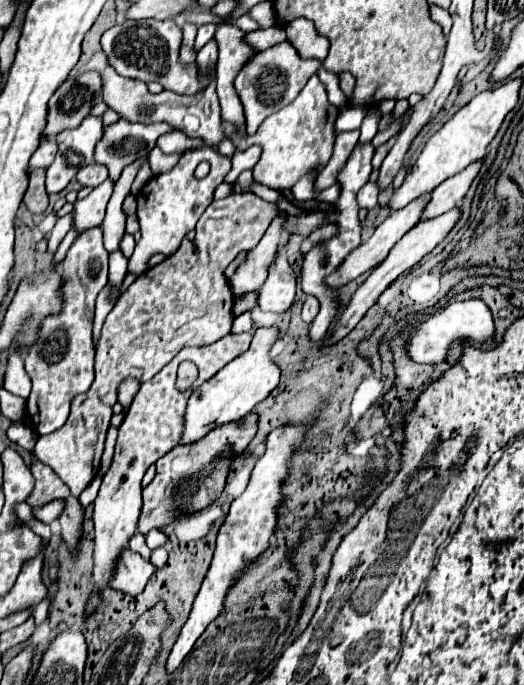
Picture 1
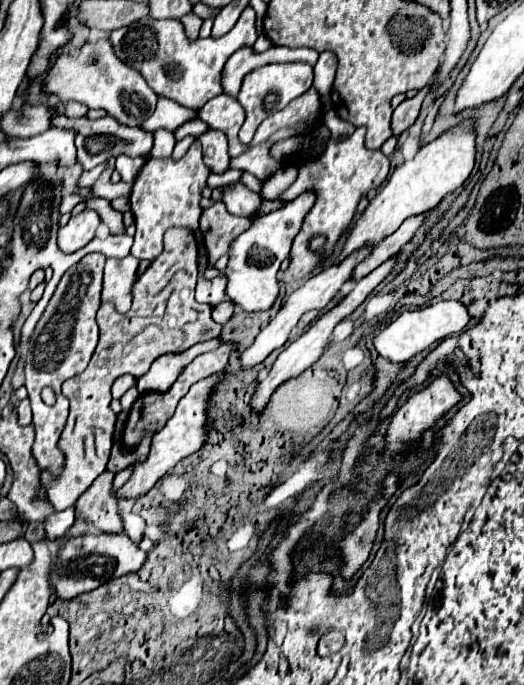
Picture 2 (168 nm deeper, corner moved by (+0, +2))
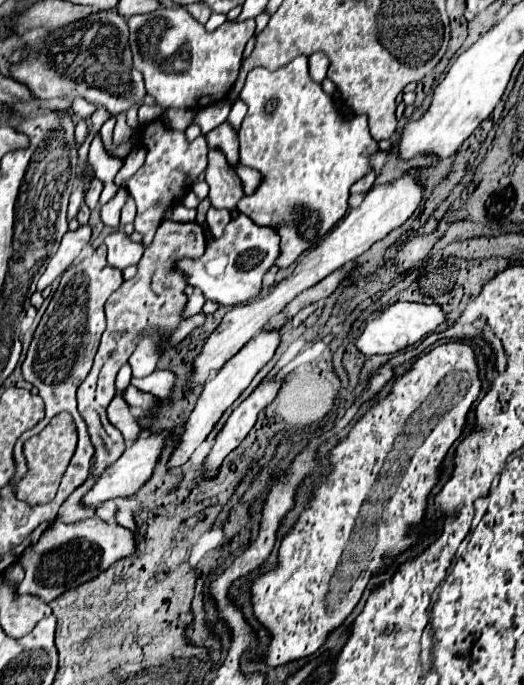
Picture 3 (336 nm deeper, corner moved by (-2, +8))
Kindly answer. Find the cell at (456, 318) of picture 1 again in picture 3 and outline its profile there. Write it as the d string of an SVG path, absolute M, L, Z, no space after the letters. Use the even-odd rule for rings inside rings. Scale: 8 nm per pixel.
M394 303L390 305L388 309L384 309L378 317L370 319L362 331L362 335L356 339L356 349L362 353L362 355L392 355L392 353L398 353L414 343L418 343L424 335L436 331L436 327L440 323L444 323L446 319L446 313L438 307L438 305L422 305L422 303Z

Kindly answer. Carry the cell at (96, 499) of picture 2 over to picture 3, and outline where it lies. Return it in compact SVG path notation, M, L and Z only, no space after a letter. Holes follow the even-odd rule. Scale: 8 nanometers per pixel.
M90 477L84 485L80 485L80 487L62 503L62 507L60 507L60 511L58 511L58 519L60 519L60 521L64 521L64 523L74 523L74 521L78 521L78 519L86 519L86 517L92 517L92 515L94 515L92 509L80 505L82 493L90 491L92 485L94 485L94 479Z

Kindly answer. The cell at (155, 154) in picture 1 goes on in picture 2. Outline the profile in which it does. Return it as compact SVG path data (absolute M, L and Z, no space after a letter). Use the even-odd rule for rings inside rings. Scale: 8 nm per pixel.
M188 135L188 137L184 137L184 139L180 139L180 141L176 143L174 151L172 151L172 159L174 159L174 161L178 161L178 159L188 151L188 147L190 147L194 141L196 141L196 139L194 139L194 137L190 137L190 135Z

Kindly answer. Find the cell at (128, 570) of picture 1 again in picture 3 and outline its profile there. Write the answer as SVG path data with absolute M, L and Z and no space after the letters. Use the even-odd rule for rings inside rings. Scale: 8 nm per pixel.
M90 517L90 519L84 519L84 521L78 521L78 523L62 523L62 521L54 521L40 537L40 541L34 545L34 547L28 547L22 557L20 557L20 563L22 563L22 569L24 569L24 579L22 583L18 585L18 595L38 595L44 603L50 603L52 599L56 599L58 595L66 593L68 589L72 587L78 587L80 583L86 583L90 579L94 579L98 573L102 573L104 569L110 567L110 563L122 559L122 557L128 557L134 553L134 535L132 531L124 529L122 525L118 523L106 523L98 517Z

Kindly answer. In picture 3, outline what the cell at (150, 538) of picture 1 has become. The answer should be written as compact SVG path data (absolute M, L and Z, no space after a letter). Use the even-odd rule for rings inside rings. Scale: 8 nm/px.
M106 501L106 503L98 505L94 513L96 513L100 519L104 519L104 521L114 521L114 515L116 515L116 505L114 505L114 501Z

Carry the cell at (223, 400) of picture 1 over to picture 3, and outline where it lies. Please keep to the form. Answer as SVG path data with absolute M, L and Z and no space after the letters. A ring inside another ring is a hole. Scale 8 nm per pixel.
M158 433L158 435L150 435L150 437L138 437L136 441L128 443L122 457L116 463L112 463L110 467L106 467L106 471L102 471L102 475L94 477L94 481L96 481L94 487L80 499L80 503L84 507L96 507L108 499L134 495L142 487L142 483L146 483L146 479L150 479L166 437L168 437L168 433Z

